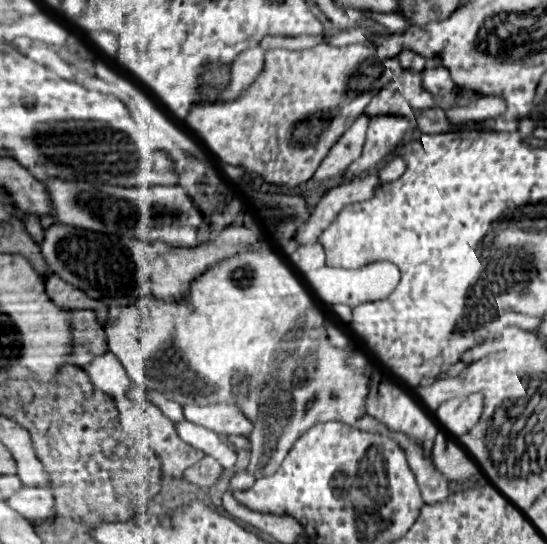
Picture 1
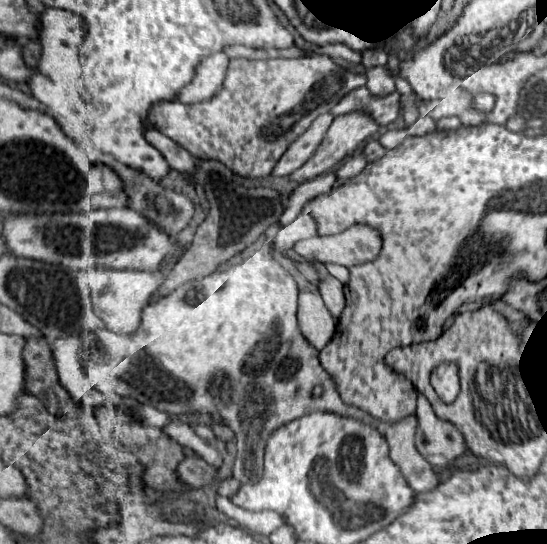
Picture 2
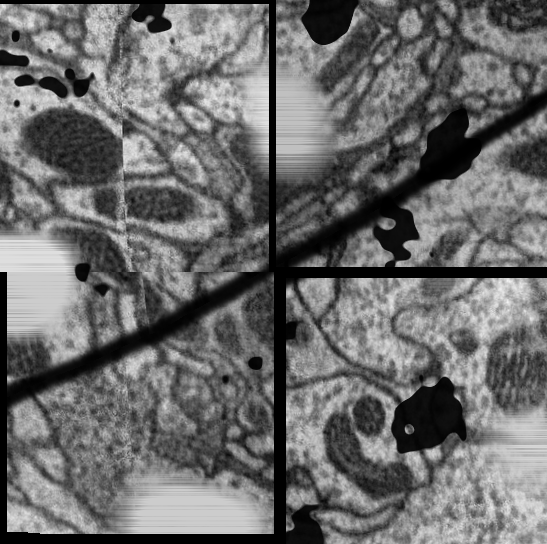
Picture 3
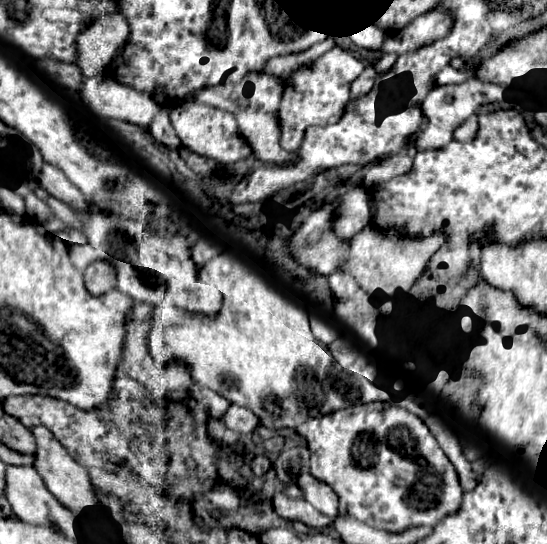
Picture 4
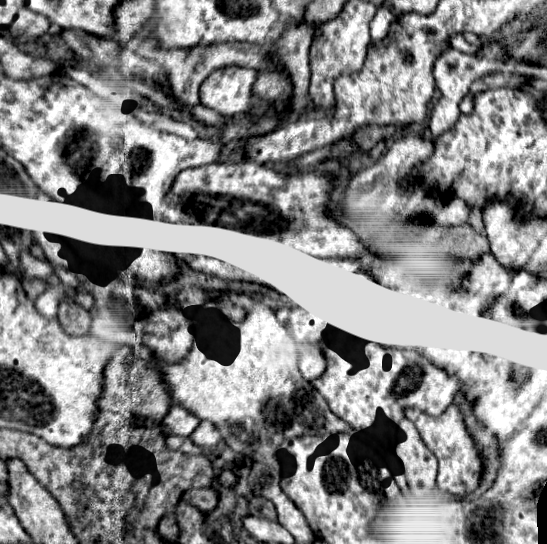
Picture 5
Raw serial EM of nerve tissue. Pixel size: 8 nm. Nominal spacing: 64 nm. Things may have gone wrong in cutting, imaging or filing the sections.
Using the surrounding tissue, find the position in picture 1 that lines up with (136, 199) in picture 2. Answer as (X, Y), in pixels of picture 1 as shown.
(190, 175)

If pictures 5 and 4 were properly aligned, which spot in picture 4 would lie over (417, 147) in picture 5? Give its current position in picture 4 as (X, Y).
(401, 170)

